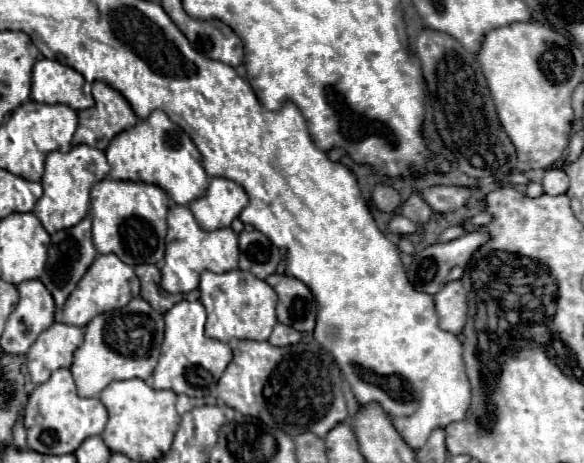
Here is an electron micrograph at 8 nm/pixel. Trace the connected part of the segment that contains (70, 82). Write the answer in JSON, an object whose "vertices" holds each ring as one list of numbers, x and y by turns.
{"vertices":[[40,59,32,69,32,93,36,103,64,103,76,111,94,105,92,85,72,67,56,59]]}

